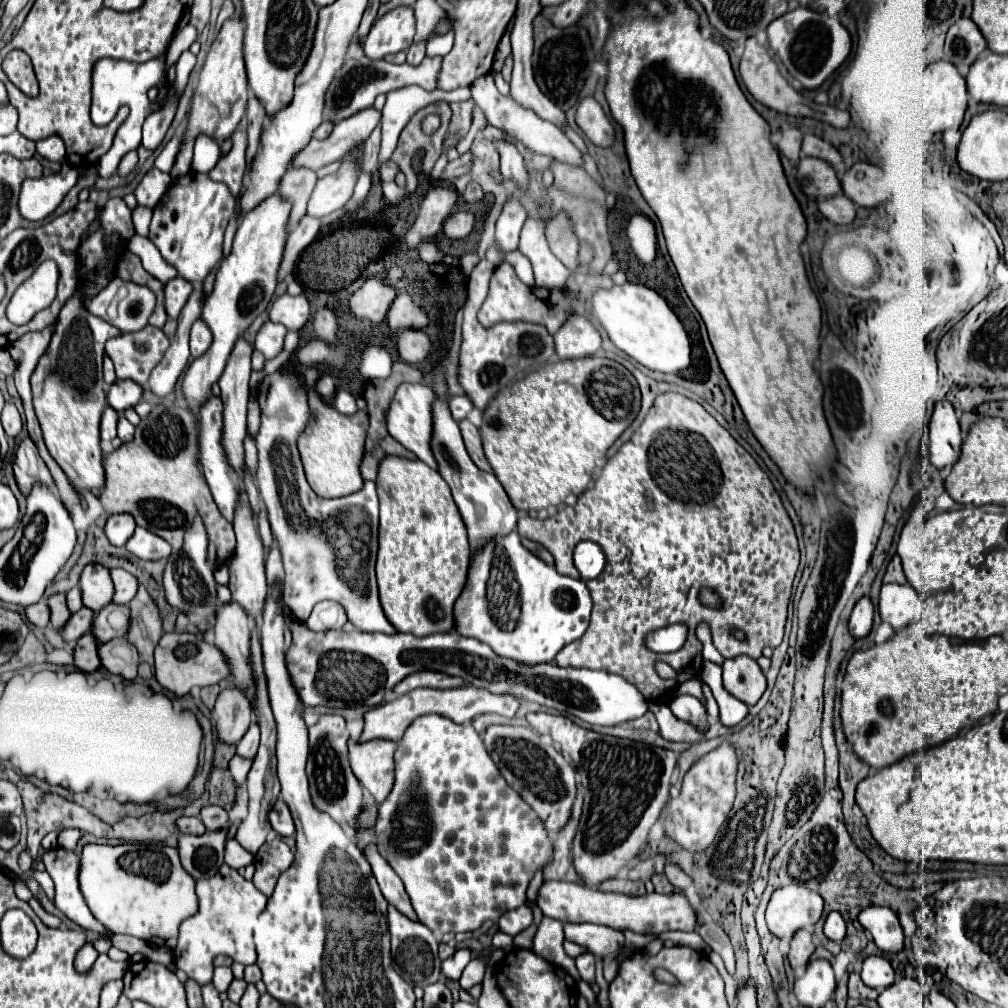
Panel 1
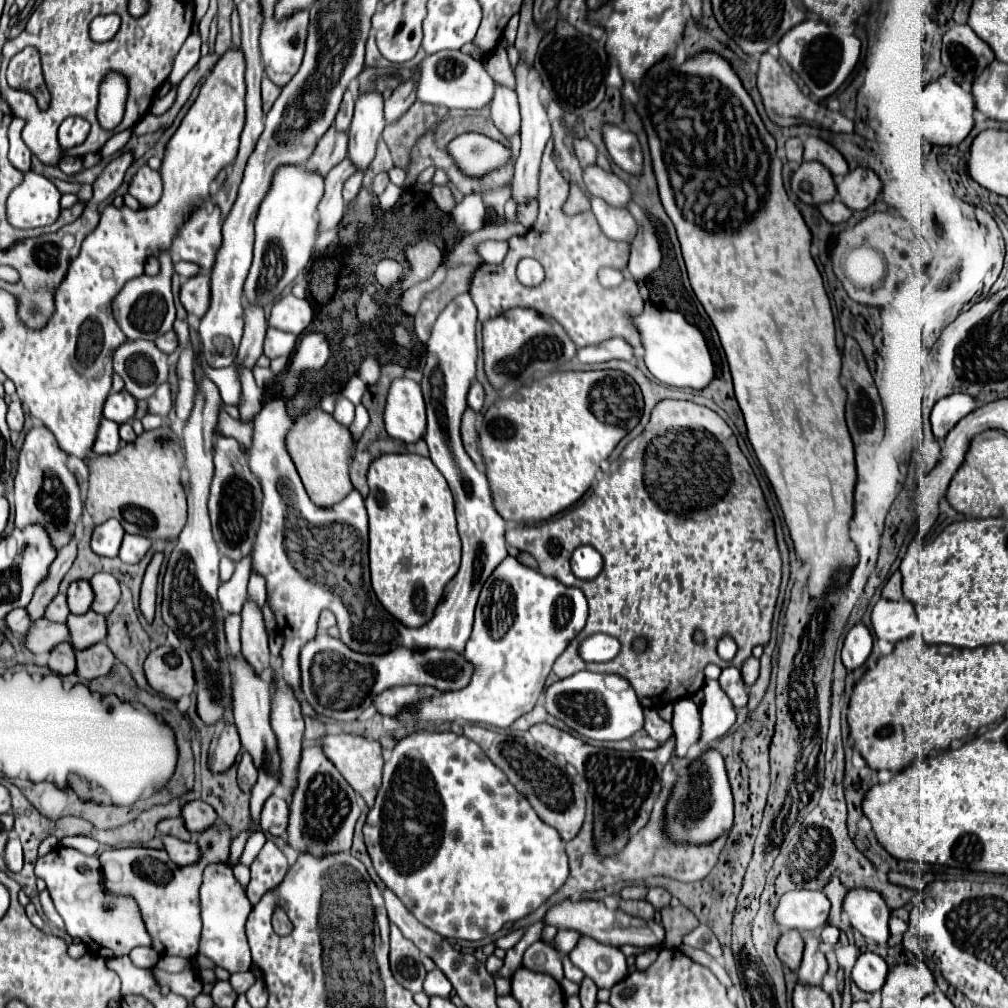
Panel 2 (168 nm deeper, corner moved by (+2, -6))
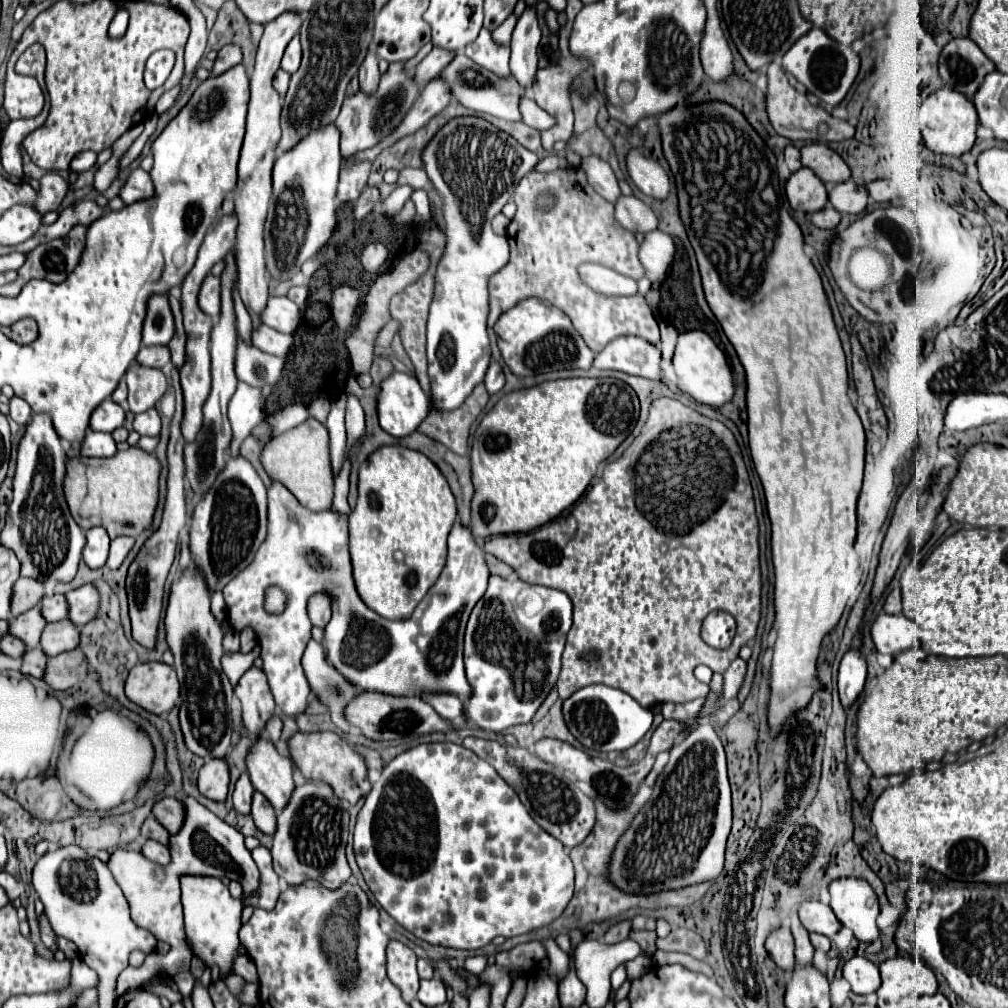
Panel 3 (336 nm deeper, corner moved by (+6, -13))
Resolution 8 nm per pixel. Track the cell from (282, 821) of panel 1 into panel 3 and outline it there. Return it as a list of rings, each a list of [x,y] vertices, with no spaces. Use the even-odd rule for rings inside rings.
[[[255,791],[253,795],[253,809],[251,809],[251,817],[257,825],[257,829],[265,835],[271,835],[273,831],[277,831],[277,817],[275,817],[275,809],[269,805],[269,801],[265,801],[265,797],[261,793]]]

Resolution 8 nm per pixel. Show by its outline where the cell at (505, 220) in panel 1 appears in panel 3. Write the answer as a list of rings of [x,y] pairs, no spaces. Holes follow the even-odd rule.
[[[525,9],[511,39],[511,75],[525,91],[531,91],[535,85],[539,39],[541,29],[537,25],[535,9]]]

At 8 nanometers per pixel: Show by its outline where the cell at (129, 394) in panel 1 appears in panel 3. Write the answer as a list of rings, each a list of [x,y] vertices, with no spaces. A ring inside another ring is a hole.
[[[105,399],[91,415],[91,429],[113,433],[125,423],[125,411],[113,399]]]

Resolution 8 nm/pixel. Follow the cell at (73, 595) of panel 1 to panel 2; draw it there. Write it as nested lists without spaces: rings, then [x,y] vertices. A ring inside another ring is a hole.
[[[57,594],[53,602],[49,602],[45,610],[45,618],[51,622],[65,622],[67,616],[69,616],[69,608],[65,604],[65,594]]]

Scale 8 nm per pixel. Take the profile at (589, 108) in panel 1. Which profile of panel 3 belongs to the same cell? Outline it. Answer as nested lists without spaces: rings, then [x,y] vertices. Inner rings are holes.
[[[629,149],[625,163],[627,163],[631,181],[635,183],[635,187],[639,191],[643,191],[645,195],[655,197],[655,199],[667,197],[669,189],[673,187],[673,181],[669,177],[669,173],[659,163],[641,155],[637,149]]]

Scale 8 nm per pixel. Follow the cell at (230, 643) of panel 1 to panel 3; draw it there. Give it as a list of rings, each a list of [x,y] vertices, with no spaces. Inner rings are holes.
[[[259,735],[257,739],[253,739],[245,763],[253,787],[269,799],[275,811],[281,811],[287,805],[289,793],[295,787],[291,777],[291,757],[281,755],[281,751],[269,737]]]

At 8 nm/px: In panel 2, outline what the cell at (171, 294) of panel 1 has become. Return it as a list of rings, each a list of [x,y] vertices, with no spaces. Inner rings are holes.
[[[197,274],[181,286],[181,304],[189,314],[203,316],[209,310],[209,274]]]

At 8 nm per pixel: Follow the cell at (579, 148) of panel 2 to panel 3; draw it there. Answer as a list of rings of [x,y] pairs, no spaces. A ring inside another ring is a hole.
[[[595,155],[583,157],[579,169],[585,171],[587,183],[589,183],[605,201],[611,201],[611,203],[613,203],[613,201],[621,195],[619,185],[617,185],[617,177],[613,175],[611,167],[609,167],[603,159],[599,159],[599,157],[595,157]]]

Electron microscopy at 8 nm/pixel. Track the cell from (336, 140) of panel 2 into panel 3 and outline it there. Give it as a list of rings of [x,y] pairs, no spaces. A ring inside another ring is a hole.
[[[391,63],[373,97],[365,97],[363,93],[347,97],[337,121],[333,123],[341,135],[341,157],[349,157],[361,149],[369,149],[369,145],[375,145],[377,141],[381,141],[381,137],[389,137],[389,129],[393,129],[393,125],[397,125],[397,121],[401,121],[401,117],[409,111],[409,105],[413,105],[419,91],[421,89],[417,89],[417,85],[409,81],[409,75],[403,73],[403,63]]]

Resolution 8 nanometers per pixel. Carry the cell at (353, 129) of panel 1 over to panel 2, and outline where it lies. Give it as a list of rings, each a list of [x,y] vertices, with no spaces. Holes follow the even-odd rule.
[[[401,82],[397,90],[385,100],[385,118],[387,124],[393,124],[401,114],[409,110],[409,106],[417,100],[417,82]]]

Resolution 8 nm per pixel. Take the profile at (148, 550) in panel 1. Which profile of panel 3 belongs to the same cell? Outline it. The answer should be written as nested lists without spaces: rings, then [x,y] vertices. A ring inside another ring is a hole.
[[[117,537],[117,539],[113,539],[109,559],[107,559],[107,567],[109,569],[119,569],[121,563],[125,561],[125,557],[129,555],[129,551],[133,549],[133,545],[135,545],[133,537]]]

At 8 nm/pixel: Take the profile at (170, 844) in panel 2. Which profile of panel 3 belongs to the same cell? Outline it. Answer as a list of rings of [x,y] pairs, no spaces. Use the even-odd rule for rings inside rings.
[[[147,841],[143,845],[143,851],[141,851],[147,859],[151,859],[153,863],[159,863],[159,865],[169,865],[171,863],[171,853],[165,845],[157,843],[157,841]]]

